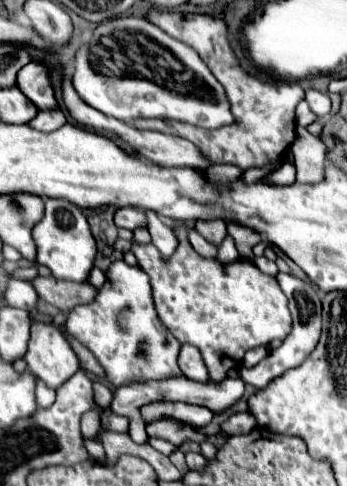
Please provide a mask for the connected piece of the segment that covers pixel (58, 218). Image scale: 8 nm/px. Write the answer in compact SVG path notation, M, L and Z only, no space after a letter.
M46 199L46 213L40 223L32 229L32 237L38 245L38 263L50 267L56 279L86 281L96 257L96 241L90 233L88 221L76 205L68 201Z

